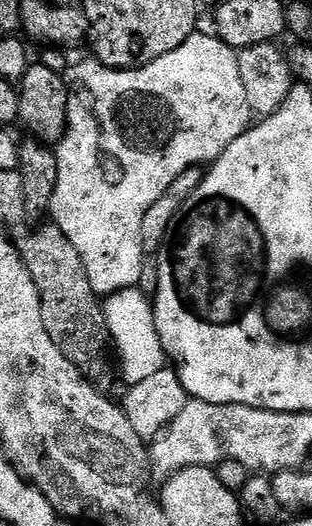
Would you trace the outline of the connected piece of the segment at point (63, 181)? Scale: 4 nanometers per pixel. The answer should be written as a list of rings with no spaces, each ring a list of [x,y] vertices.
[[[196,31],[188,39],[184,39],[184,43],[180,43],[180,47],[176,47],[176,51],[168,51],[168,55],[160,55],[160,59],[148,63],[142,69],[109,69],[106,65],[100,64],[98,60],[89,59],[90,61],[82,61],[79,65],[71,64],[64,74],[66,90],[68,90],[66,133],[56,146],[58,178],[56,179],[56,195],[50,204],[50,213],[53,224],[58,226],[59,231],[68,239],[68,243],[72,243],[72,247],[76,247],[76,251],[80,251],[84,271],[88,271],[88,283],[92,283],[92,291],[99,295],[114,293],[108,299],[103,300],[105,325],[111,342],[117,344],[116,347],[120,353],[121,376],[123,373],[126,385],[130,387],[155,375],[168,363],[167,355],[163,351],[163,344],[160,343],[159,333],[156,331],[153,302],[147,297],[147,294],[145,297],[140,290],[133,287],[142,277],[142,260],[144,260],[140,243],[140,223],[144,223],[144,215],[148,211],[148,207],[152,207],[152,203],[156,203],[156,199],[160,199],[160,195],[164,195],[164,191],[168,191],[168,187],[172,187],[172,183],[176,183],[176,179],[180,179],[180,175],[184,175],[184,171],[206,167],[217,162],[220,154],[241,133],[245,133],[252,124],[248,95],[244,95],[244,83],[240,80],[238,53],[232,47],[225,45],[218,36],[202,32]]]

